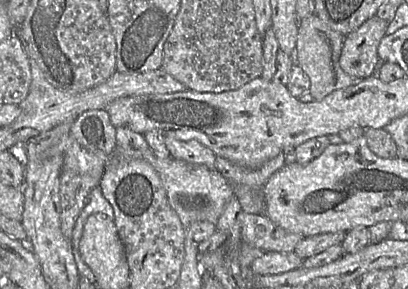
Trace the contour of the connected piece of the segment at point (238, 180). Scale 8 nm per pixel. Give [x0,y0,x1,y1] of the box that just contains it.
[216,148,296,215]

